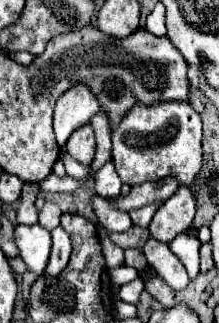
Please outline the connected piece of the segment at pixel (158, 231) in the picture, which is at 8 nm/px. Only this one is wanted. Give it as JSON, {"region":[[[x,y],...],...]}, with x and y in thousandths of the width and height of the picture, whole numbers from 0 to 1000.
{"region":[[[822,579],[785,616],[749,622],[749,635],[703,666],[676,715],[685,734],[776,752],[813,721],[840,721],[868,709],[877,678],[895,659],[895,622],[868,591],[868,579]]]}

